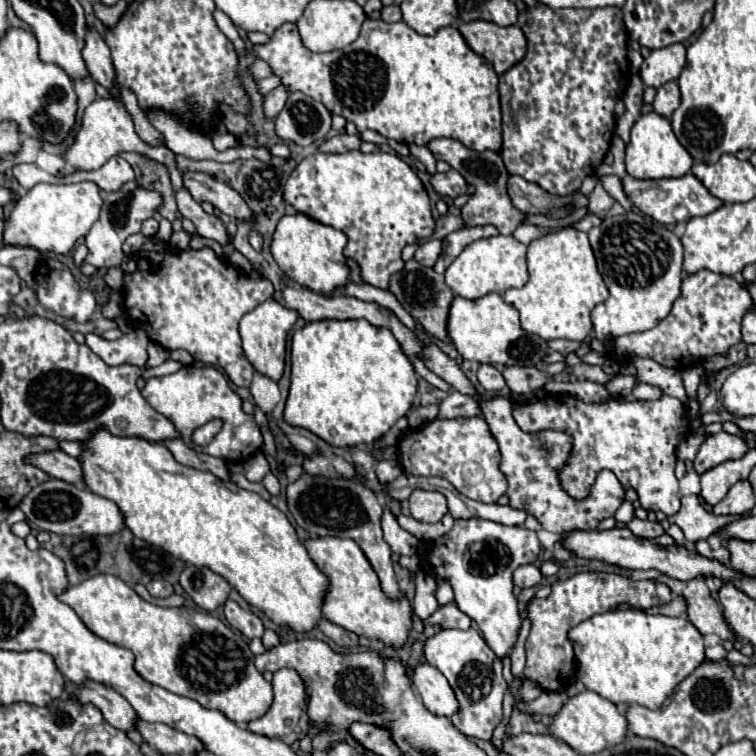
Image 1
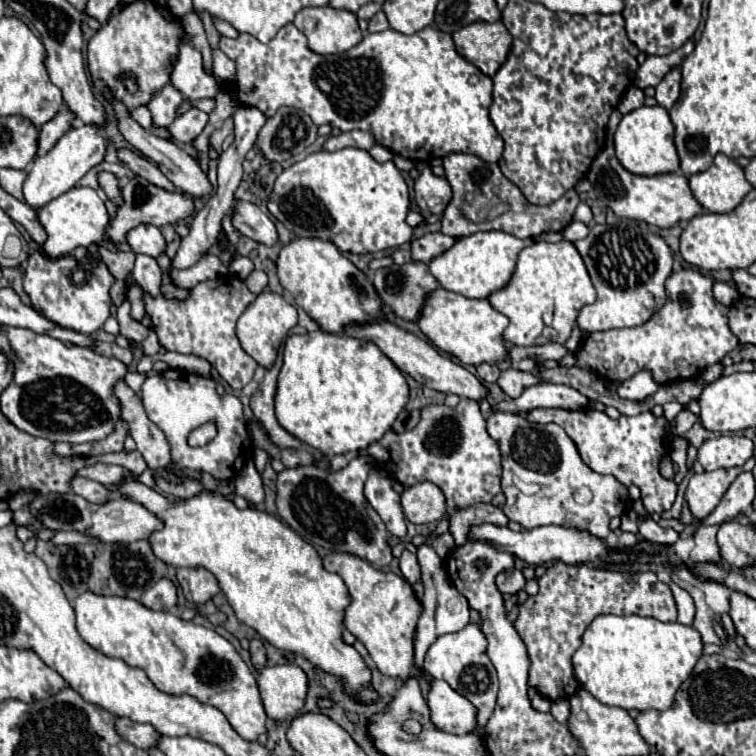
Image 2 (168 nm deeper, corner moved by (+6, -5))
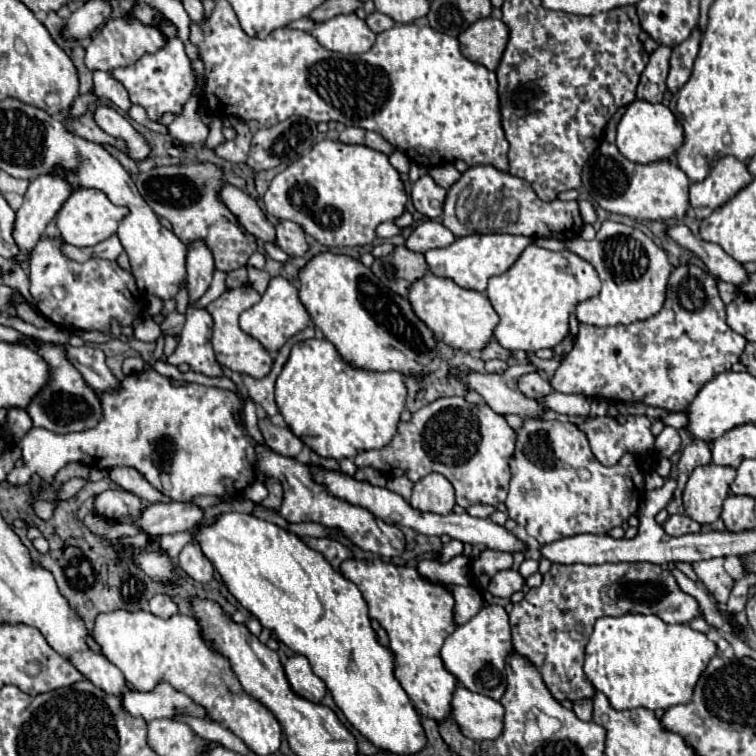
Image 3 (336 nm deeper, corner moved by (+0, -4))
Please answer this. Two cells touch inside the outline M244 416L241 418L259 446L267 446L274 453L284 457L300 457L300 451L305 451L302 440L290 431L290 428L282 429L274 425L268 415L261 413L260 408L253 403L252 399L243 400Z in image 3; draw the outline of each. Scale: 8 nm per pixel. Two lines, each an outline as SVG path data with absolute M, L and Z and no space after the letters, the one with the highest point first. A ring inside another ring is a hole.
M246 398L243 400L244 404L244 416L241 418L248 430L248 434L252 436L254 442L257 442L259 446L265 446L262 432L258 428L258 418L260 414L260 408L253 403L252 399Z
M260 412L258 418L258 428L262 432L265 446L274 453L284 457L300 457L300 451L305 451L302 440L290 431L290 428L282 429L274 425L268 415Z

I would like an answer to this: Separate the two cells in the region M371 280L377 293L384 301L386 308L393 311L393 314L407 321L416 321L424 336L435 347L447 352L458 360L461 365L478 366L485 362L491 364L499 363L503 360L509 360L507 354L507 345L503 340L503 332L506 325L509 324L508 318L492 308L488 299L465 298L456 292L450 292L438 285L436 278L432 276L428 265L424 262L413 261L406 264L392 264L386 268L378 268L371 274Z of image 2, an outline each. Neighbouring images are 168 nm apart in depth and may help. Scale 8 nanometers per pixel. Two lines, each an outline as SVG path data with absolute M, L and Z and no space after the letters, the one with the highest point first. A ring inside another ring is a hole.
M419 261L378 268L371 280L386 308L407 321L418 319L426 294L439 288L428 265Z
M439 287L426 294L415 321L433 347L447 352L461 365L478 366L485 362L496 364L509 360L508 346L503 340L504 329L509 324L508 318L494 310L488 299L465 298Z

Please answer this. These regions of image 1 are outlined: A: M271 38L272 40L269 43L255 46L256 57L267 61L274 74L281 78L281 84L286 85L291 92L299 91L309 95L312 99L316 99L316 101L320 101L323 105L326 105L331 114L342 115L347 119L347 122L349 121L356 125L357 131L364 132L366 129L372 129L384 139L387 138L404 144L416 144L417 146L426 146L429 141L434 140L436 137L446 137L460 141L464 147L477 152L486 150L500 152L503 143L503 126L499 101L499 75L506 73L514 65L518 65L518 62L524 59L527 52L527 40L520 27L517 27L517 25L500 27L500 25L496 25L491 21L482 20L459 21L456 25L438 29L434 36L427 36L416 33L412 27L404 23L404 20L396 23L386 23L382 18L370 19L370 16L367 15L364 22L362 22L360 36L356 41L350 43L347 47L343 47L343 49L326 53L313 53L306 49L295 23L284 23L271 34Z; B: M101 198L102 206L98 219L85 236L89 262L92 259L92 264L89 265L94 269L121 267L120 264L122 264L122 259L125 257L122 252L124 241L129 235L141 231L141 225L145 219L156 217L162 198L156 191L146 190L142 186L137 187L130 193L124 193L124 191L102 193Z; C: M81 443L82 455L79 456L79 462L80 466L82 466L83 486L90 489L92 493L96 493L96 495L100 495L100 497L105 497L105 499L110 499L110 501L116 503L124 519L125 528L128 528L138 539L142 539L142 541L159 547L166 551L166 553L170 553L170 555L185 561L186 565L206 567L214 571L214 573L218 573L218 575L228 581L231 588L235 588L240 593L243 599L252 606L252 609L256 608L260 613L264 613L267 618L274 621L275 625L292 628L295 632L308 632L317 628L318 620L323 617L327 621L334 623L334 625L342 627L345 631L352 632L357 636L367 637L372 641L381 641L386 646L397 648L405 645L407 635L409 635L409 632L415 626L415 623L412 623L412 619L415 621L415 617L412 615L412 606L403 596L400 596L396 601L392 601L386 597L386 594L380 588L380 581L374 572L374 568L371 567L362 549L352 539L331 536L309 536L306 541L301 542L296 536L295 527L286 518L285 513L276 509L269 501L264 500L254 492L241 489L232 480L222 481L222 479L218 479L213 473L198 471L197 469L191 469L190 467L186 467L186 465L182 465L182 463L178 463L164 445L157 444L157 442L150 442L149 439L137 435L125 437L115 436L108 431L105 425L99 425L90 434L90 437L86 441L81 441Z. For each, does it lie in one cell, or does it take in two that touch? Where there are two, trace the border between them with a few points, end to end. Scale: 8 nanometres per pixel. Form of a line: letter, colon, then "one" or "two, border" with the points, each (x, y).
A: two, border (456, 25), (463, 39), (490, 63), (498, 75)
B: one
C: two, border (303, 542), (309, 558), (327, 579), (321, 600), (322, 616)

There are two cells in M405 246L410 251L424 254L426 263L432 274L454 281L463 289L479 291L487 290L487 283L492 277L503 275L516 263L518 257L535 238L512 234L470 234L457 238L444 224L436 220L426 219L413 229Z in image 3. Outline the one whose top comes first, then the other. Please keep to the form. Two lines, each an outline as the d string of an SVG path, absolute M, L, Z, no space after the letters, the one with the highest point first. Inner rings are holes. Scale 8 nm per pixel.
M426 219L418 223L413 230L405 246L416 253L425 254L431 249L448 247L457 238L448 228L444 227L444 224L436 220Z
M470 234L456 238L456 241L448 247L427 251L424 258L432 274L451 279L463 289L483 293L487 290L489 279L506 273L516 263L524 249L534 244L534 239L512 234Z

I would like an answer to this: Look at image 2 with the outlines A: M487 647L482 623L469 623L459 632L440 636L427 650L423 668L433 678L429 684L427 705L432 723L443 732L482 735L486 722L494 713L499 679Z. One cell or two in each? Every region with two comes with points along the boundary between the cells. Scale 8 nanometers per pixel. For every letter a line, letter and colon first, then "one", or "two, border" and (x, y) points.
A: two, border (433, 679), (444, 679), (474, 706), (476, 709), (475, 732)

